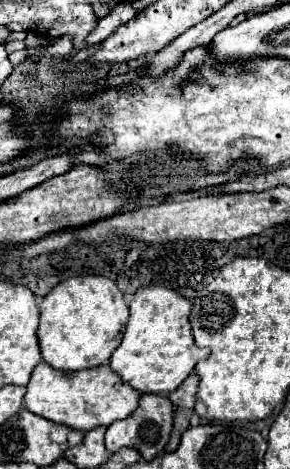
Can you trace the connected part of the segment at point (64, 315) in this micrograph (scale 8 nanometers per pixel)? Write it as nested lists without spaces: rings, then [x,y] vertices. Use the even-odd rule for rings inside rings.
[[[76,276],[60,282],[54,286],[40,304],[40,326],[38,326],[38,340],[42,358],[52,368],[64,370],[64,372],[78,372],[86,368],[96,368],[108,364],[112,352],[120,346],[124,326],[128,322],[128,304],[124,302],[122,292],[118,286],[104,276]]]

